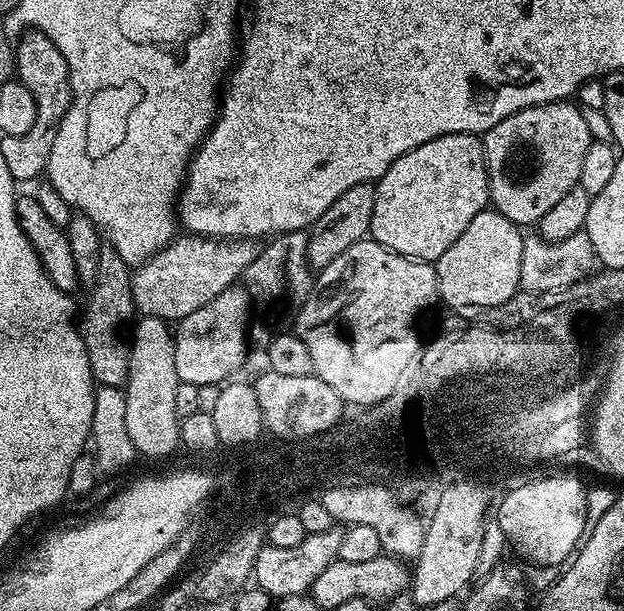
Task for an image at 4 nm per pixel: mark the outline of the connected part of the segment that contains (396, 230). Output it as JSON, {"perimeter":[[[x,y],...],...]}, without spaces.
{"perimeter":[[[453,133],[452,135],[440,135],[428,143],[420,143],[420,147],[400,155],[396,159],[396,163],[392,163],[392,167],[388,167],[388,171],[384,171],[384,175],[374,185],[374,190],[376,191],[376,207],[372,207],[372,223],[369,231],[372,240],[405,257],[437,263],[440,255],[444,255],[444,251],[448,251],[448,247],[452,247],[452,243],[456,243],[456,239],[460,239],[460,234],[467,229],[468,223],[472,223],[472,219],[476,219],[476,215],[480,215],[480,211],[490,205],[490,180],[486,170],[486,152],[482,146],[482,137],[476,133]]]}

